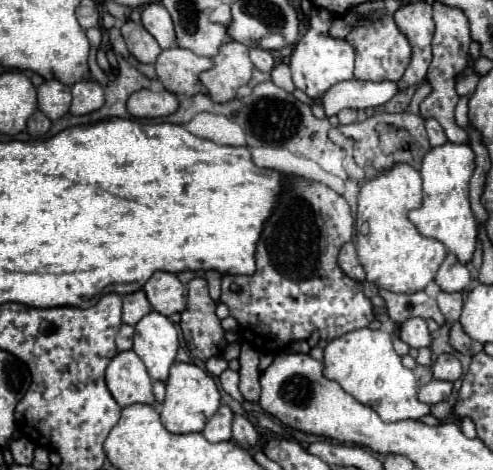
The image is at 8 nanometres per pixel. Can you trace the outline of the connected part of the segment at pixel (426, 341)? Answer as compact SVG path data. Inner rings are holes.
M409 318L401 324L401 340L411 348L425 348L431 344L431 332L423 318Z

